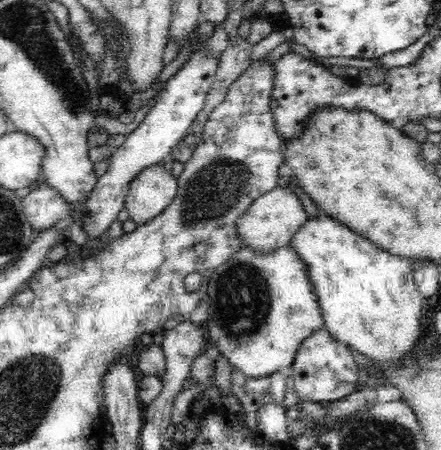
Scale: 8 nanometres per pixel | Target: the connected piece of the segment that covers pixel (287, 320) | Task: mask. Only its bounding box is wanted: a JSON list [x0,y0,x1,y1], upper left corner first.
[205,244,324,377]

